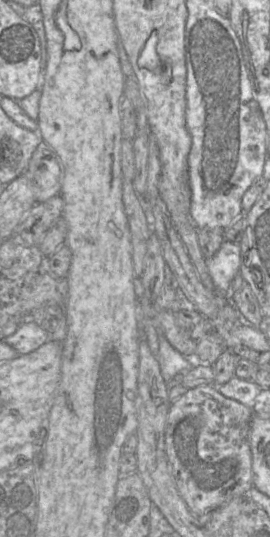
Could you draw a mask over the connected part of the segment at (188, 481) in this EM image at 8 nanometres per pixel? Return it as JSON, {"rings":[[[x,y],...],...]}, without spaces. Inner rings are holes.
{"rings":[[[215,384],[189,388],[186,393],[171,403],[166,422],[166,453],[177,489],[191,512],[197,517],[208,516],[211,511],[231,499],[244,496],[253,487],[249,437],[254,415],[253,409],[222,395]]]}

